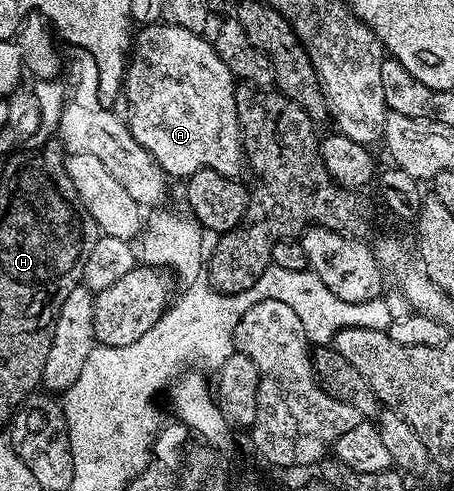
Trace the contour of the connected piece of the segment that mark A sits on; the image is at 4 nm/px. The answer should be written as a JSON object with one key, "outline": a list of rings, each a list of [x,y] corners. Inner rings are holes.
{"outline":[[[160,21],[138,28],[129,55],[127,73],[123,77],[122,98],[127,99],[125,122],[131,128],[136,144],[155,158],[163,174],[186,177],[208,167],[230,179],[245,171],[243,132],[239,130],[235,89],[237,80],[221,61],[210,38],[189,33],[177,25]]]}

